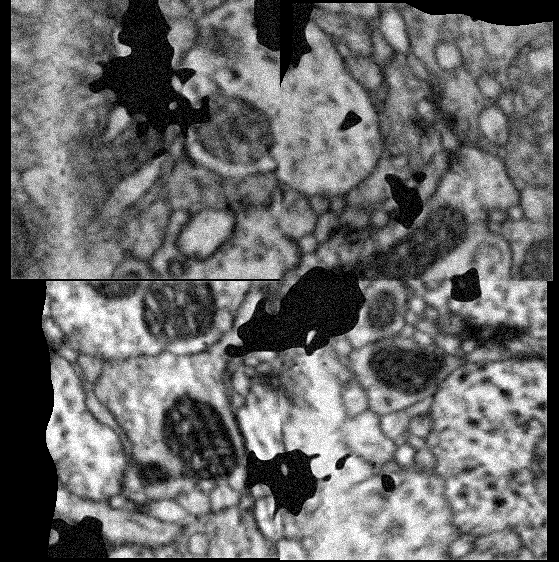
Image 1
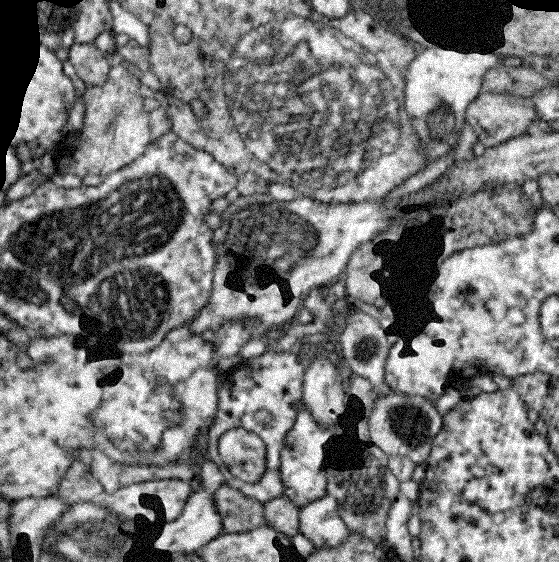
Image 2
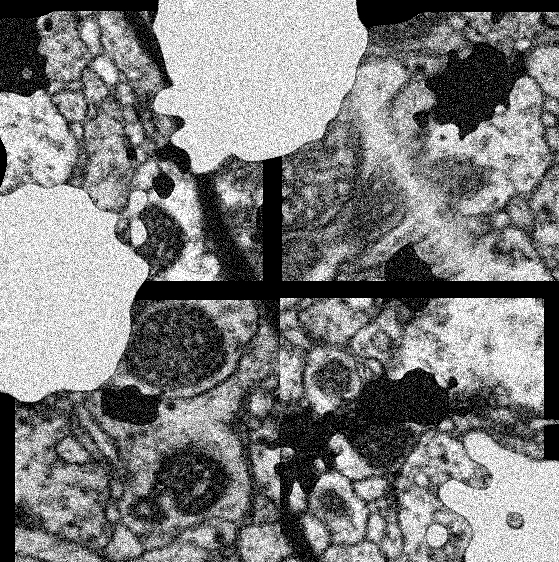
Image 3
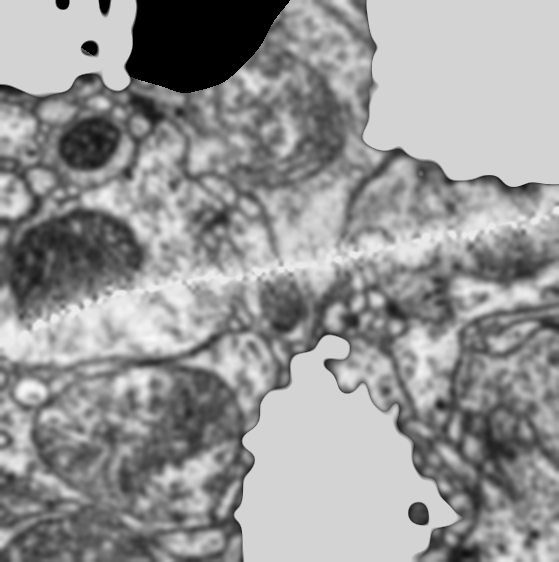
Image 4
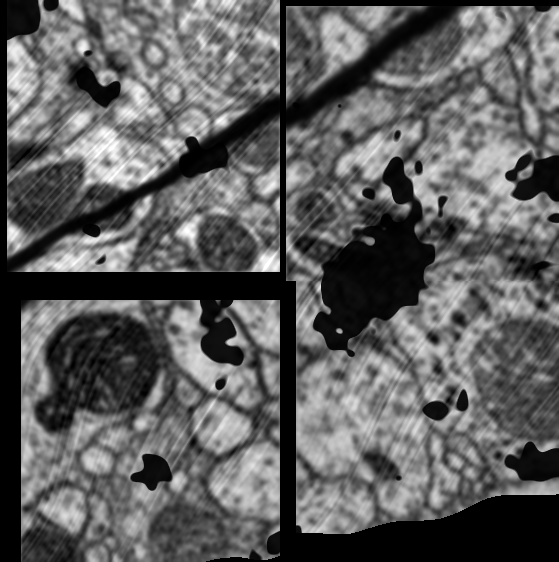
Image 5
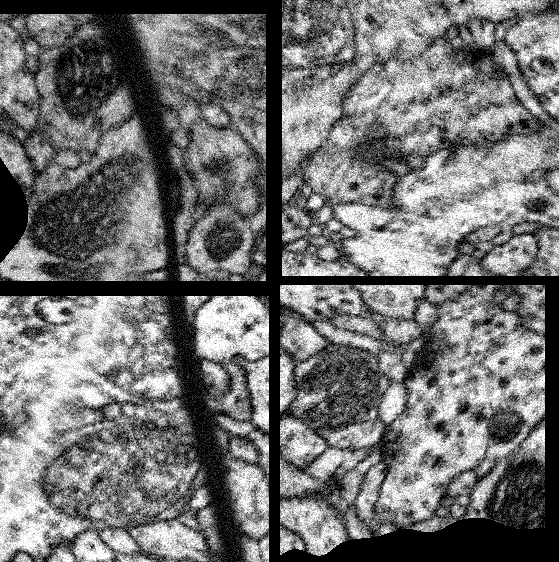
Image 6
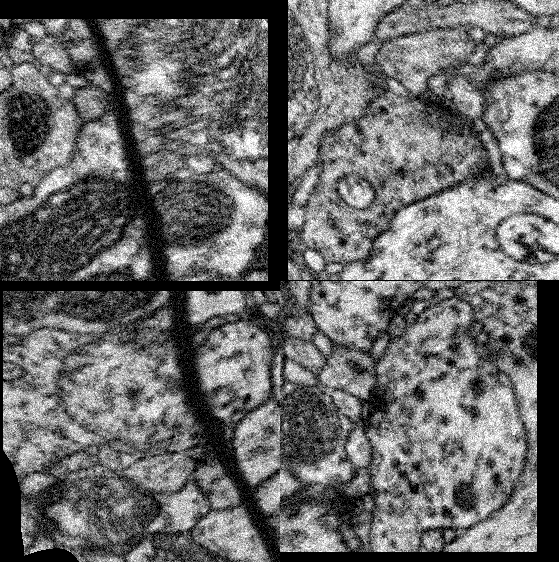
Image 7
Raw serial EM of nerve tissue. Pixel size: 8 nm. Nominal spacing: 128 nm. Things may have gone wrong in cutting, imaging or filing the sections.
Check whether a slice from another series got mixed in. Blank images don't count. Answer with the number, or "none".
none

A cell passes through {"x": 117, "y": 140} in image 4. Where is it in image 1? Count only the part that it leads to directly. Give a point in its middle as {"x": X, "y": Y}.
{"x": 402, "y": 154}

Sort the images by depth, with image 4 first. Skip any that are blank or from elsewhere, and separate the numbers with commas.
4, 6, 7, 2, 3, 1, 5

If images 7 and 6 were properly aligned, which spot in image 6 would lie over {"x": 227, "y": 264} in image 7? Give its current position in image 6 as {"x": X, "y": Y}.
{"x": 241, "y": 223}

